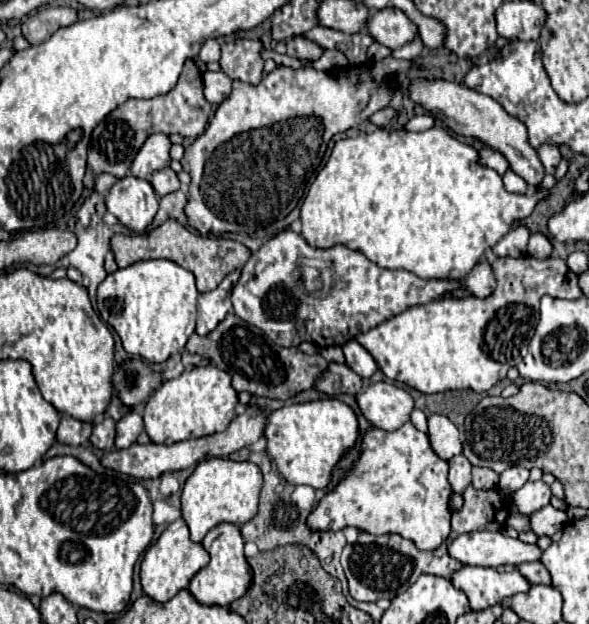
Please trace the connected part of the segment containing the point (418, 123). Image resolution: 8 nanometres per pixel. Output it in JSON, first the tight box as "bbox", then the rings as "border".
{"bbox":[405,115,435,131],"border":[[[415,115],[413,119],[409,119],[405,129],[407,131],[425,131],[425,129],[431,129],[433,125],[435,125],[435,119],[431,115]]]}

